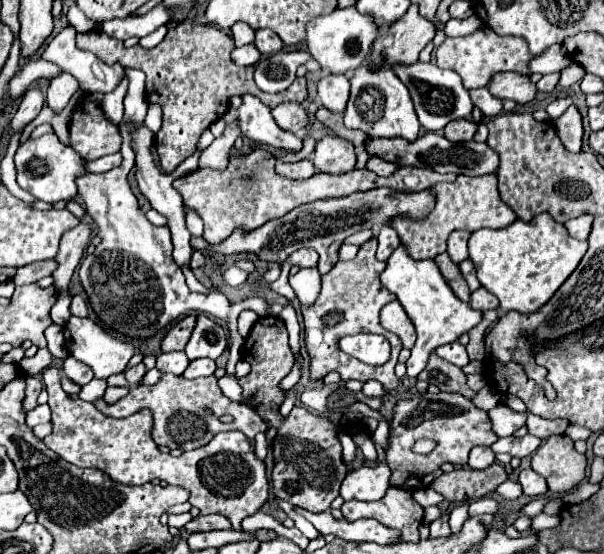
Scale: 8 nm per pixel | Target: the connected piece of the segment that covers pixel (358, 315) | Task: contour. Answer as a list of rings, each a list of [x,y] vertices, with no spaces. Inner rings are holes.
[[[373,237],[365,245],[361,245],[355,259],[337,261],[335,267],[327,275],[321,277],[323,289],[321,289],[317,301],[309,307],[301,307],[303,321],[305,321],[305,345],[307,345],[307,353],[309,353],[311,381],[319,381],[327,373],[337,371],[343,381],[357,379],[357,381],[365,383],[369,379],[375,379],[383,385],[385,391],[391,391],[399,385],[399,379],[395,375],[395,365],[397,365],[397,355],[403,349],[403,345],[395,333],[389,333],[379,323],[381,307],[387,305],[389,301],[393,301],[395,295],[391,291],[383,289],[383,285],[379,281],[379,275],[385,269],[385,263],[377,261],[375,249],[377,249],[377,239]],[[355,333],[383,333],[391,343],[391,359],[381,367],[371,367],[371,365],[359,363],[359,359],[343,353],[339,349],[339,339],[345,335],[355,335]]]

